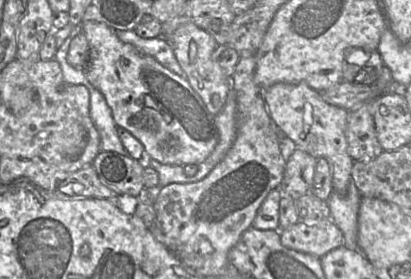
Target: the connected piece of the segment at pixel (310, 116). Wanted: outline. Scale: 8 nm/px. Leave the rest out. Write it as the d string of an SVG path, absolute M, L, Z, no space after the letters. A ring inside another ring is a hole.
M276 83L263 90L269 115L284 137L316 159L325 158L331 167L334 191L343 194L352 183L354 160L348 153L348 111L325 102L321 93L305 83Z

